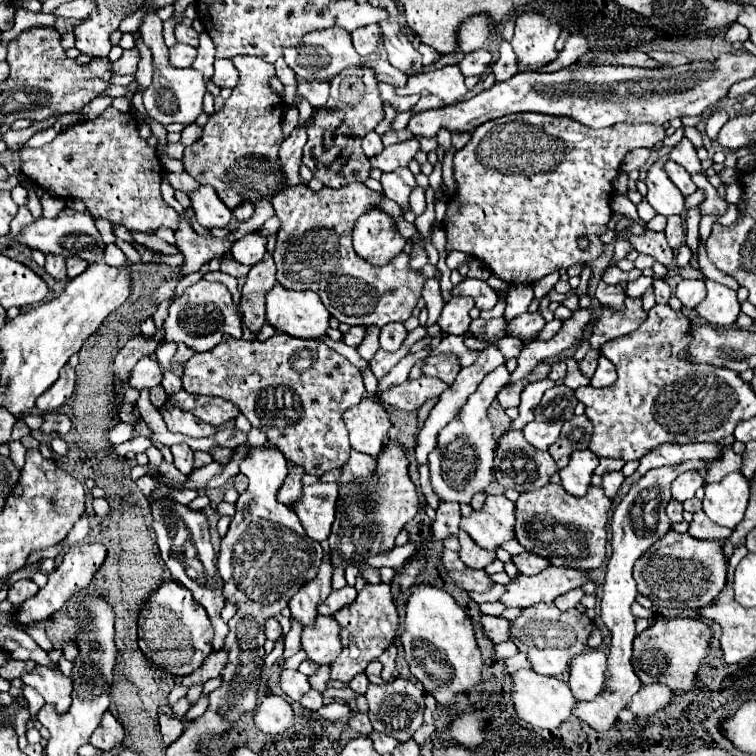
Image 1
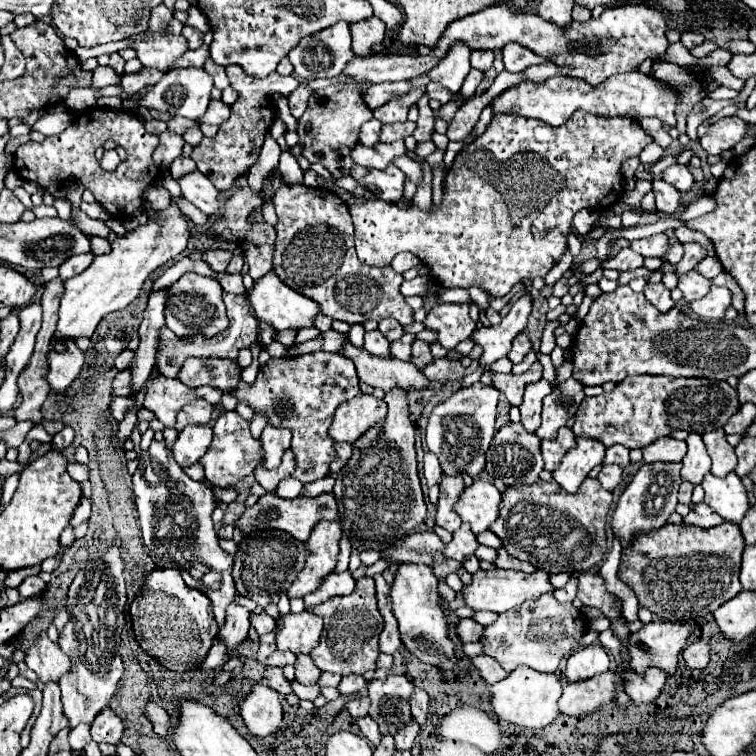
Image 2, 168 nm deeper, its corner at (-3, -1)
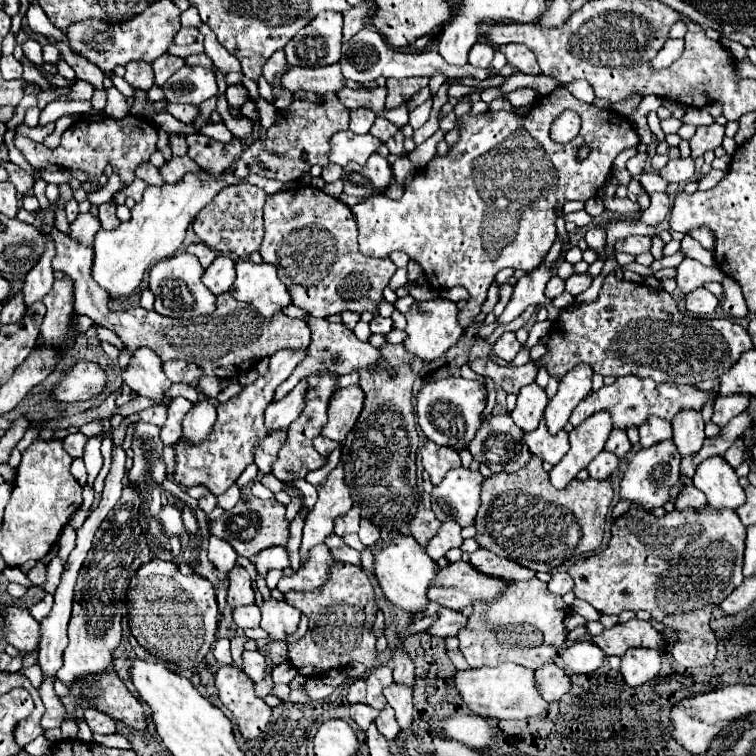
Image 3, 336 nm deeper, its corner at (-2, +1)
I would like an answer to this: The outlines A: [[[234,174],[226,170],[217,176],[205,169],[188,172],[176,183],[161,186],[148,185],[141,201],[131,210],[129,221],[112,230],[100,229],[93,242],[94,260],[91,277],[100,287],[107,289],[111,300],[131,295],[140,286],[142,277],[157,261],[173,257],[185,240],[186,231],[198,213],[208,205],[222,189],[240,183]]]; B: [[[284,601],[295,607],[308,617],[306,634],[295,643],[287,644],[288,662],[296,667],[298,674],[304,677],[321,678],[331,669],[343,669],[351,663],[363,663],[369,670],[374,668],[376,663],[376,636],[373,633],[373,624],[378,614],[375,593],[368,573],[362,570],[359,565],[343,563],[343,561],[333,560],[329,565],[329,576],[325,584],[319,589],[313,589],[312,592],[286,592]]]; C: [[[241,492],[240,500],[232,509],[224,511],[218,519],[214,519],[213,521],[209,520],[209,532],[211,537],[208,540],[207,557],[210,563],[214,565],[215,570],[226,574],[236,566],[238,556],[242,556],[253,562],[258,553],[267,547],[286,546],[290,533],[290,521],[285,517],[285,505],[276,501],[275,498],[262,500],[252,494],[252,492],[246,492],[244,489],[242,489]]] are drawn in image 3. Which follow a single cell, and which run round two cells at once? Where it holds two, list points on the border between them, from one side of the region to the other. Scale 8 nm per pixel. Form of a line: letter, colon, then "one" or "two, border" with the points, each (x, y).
A: one
B: one
C: two, border (211, 535), (214, 534), (219, 539), (225, 540), (239, 555)

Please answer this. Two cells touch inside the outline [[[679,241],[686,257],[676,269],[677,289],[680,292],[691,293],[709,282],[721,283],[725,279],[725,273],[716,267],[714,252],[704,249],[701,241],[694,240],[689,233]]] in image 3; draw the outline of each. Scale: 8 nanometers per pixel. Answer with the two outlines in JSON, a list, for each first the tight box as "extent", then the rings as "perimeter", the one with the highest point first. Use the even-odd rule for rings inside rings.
[{"extent":[679,233,716,267],"perimeter":[[[686,233],[685,237],[679,241],[681,251],[685,254],[685,257],[693,258],[707,267],[716,265],[714,252],[704,249],[702,242],[694,240],[694,238],[689,233]]]},{"extent":[676,257,725,294],"perimeter":[[[688,257],[678,265],[676,271],[677,289],[684,294],[703,288],[709,282],[721,283],[722,279],[725,279],[725,273],[716,265],[707,267]]]}]

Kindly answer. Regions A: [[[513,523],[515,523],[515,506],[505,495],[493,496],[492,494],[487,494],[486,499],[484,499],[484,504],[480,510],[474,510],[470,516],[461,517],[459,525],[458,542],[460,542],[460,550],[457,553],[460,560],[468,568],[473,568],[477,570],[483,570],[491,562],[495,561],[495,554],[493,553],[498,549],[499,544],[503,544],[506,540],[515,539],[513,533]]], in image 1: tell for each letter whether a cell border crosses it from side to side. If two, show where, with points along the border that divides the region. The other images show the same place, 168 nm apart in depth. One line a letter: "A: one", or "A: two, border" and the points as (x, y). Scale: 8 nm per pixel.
A: two, border (459, 529), (466, 532), (477, 545), (493, 551)

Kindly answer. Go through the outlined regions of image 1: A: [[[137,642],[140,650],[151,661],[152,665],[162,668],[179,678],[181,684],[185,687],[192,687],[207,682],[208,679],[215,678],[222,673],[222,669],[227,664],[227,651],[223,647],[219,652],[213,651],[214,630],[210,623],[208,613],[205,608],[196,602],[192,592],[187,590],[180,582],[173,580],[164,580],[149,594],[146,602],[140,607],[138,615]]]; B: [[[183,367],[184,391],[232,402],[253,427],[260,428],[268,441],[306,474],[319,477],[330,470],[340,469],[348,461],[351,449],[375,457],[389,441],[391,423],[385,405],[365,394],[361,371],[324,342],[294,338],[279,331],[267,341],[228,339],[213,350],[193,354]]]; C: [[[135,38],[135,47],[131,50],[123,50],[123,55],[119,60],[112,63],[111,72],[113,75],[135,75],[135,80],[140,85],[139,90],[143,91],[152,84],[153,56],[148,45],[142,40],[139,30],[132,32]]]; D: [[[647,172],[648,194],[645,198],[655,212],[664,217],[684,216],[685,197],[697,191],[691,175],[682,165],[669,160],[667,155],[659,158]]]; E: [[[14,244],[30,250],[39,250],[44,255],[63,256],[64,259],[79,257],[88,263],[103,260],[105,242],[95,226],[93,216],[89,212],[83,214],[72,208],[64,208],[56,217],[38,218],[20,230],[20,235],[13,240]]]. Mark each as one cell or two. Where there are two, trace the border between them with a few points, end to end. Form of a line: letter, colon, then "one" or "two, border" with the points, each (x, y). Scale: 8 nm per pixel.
A: two, border (213, 652), (190, 673), (179, 679)
B: two, border (365, 394), (358, 402), (349, 406), (340, 415), (347, 430), (351, 448)
C: two, border (135, 46), (139, 53), (135, 74)
D: two, border (668, 158), (662, 166), (664, 172), (685, 196)
E: one

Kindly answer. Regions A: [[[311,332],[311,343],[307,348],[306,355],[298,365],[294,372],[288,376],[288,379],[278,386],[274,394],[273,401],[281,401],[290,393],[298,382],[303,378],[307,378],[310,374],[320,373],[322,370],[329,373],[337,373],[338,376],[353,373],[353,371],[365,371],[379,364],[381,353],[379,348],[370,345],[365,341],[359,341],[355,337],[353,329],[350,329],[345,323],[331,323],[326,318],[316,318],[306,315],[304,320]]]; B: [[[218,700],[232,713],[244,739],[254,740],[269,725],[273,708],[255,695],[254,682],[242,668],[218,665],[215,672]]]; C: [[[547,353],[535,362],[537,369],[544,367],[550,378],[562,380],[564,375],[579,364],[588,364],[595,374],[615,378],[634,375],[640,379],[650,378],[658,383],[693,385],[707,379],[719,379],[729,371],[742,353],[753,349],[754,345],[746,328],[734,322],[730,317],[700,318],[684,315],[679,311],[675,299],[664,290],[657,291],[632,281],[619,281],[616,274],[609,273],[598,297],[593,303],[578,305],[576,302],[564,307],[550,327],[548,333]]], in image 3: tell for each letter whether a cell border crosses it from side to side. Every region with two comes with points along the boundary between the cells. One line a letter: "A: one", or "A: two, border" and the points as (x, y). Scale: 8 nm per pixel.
A: one
B: one
C: one

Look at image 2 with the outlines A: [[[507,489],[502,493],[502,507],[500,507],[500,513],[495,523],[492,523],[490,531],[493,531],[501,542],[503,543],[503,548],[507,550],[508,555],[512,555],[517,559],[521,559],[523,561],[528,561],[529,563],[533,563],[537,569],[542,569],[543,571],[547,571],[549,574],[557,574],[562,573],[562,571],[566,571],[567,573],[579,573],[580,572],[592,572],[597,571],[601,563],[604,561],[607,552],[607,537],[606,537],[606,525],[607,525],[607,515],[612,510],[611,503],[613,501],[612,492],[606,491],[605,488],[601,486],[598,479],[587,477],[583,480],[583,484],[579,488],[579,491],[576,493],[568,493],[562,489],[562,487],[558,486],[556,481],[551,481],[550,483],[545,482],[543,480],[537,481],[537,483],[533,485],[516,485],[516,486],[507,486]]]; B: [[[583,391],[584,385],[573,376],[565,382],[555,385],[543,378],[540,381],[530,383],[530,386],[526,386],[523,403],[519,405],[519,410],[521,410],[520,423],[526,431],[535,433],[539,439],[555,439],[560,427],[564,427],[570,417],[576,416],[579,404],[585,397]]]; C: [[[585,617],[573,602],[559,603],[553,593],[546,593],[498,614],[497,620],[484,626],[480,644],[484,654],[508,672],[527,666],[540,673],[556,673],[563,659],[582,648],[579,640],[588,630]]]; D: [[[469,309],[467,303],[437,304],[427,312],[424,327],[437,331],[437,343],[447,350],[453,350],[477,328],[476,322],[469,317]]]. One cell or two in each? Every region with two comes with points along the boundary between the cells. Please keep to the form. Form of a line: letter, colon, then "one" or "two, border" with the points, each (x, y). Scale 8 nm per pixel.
A: one
B: two, border (553, 385), (541, 400), (541, 422), (535, 432)
C: one
D: one

